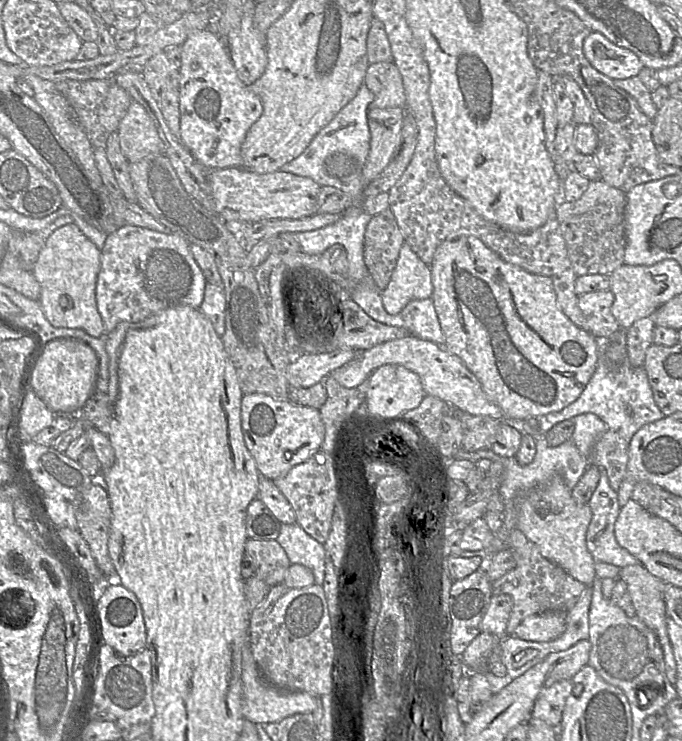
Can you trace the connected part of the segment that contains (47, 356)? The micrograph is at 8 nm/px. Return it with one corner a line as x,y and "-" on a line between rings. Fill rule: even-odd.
61,338
50,341
38,360
31,377
31,389
56,415
76,415
95,391
99,359
84,341

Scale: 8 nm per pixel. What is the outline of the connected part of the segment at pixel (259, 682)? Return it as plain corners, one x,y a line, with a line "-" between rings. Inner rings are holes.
250,644
243,646
242,650
242,714
254,724
268,724
280,722
281,720
295,714
310,714
320,707
320,699
307,692
292,692
280,690
269,685
263,678
257,663
253,657

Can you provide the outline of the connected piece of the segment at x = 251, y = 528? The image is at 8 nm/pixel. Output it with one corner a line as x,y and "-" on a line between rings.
258,498
253,499
246,511
246,533
248,538
257,540
276,540
281,523

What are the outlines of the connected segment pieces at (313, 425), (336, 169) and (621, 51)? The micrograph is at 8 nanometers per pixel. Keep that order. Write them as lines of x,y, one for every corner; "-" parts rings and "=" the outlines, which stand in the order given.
262,393
244,394
241,399
241,427
244,442
261,476
275,480
306,461
321,447
325,426
319,409
277,400
=
362,84
356,95
314,136
307,148
280,170
309,177
320,186
335,187
354,199
361,198
366,185
362,171
370,148
367,113
373,100
373,93
=
598,32
585,38
583,53
597,71
613,80
636,77
644,68
635,53
615,45

